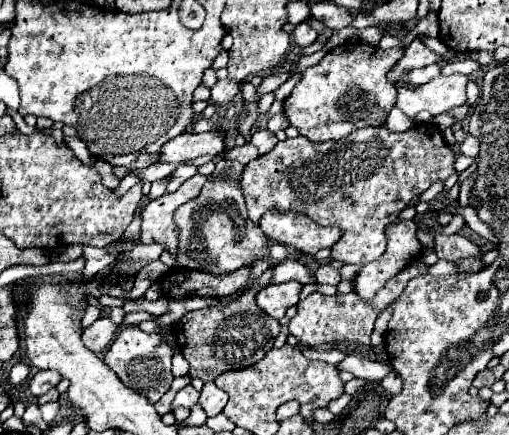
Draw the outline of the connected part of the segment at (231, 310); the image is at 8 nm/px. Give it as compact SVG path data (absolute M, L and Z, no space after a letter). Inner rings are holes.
M266 271L251 290L247 290L239 300L231 302L229 306L187 312L175 324L177 344L181 348L181 354L191 366L189 378L201 378L203 382L213 382L223 372L257 364L273 348L273 342L279 334L279 322L269 314L265 314L255 304L257 292L271 282L273 282L272 273Z

